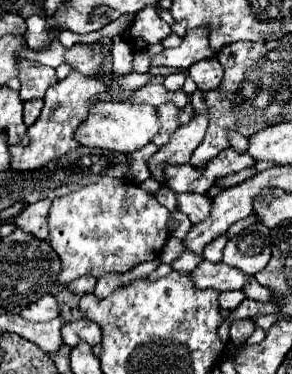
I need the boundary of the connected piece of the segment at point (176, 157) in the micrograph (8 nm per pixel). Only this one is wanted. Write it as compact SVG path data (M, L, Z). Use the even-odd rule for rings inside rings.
M209 112L203 114L195 114L189 124L177 128L177 132L173 134L173 140L169 140L169 144L161 146L147 162L149 172L155 180L161 182L161 164L185 164L189 162L193 150L203 142L205 130L209 124Z

